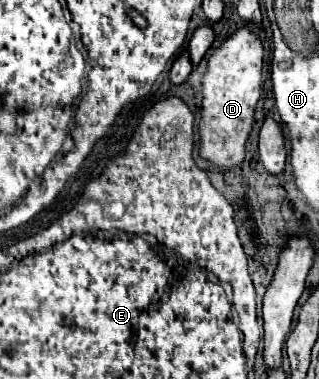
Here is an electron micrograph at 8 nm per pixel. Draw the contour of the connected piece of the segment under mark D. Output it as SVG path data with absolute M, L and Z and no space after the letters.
M247 29L231 35L211 57L203 77L203 117L199 121L201 155L219 167L239 165L245 157L245 143L253 127L255 105L261 97L261 41Z

